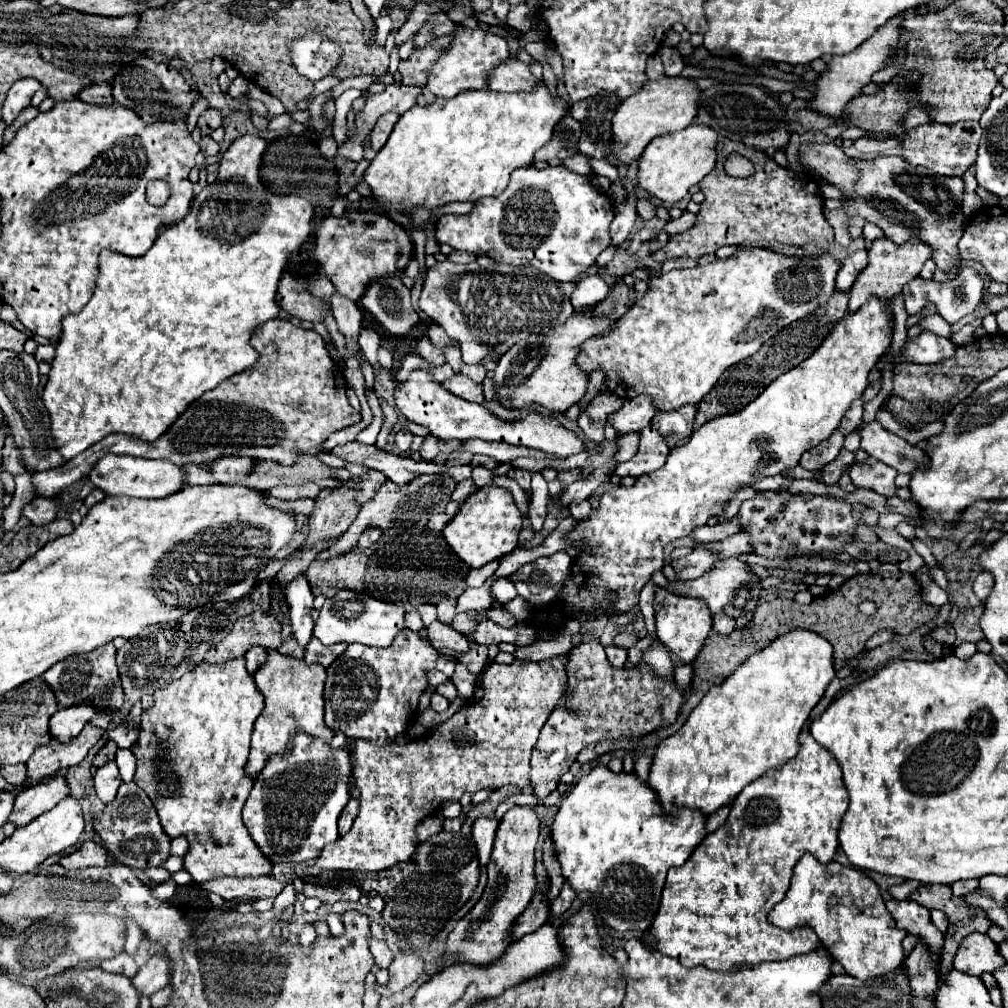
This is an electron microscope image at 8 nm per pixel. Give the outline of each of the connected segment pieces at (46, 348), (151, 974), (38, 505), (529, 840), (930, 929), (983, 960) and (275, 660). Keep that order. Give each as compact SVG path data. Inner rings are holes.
M52 344L39 345L37 353L35 353L35 359L37 359L37 362L51 363L53 355L55 355L55 347Z
M153 955L147 965L143 965L137 975L131 979L133 987L139 991L139 995L153 995L155 991L169 985L169 967L163 955Z
M37 497L31 503L23 507L23 515L33 523L33 525L45 525L57 517L59 503L57 499L47 499L47 497Z
M511 807L497 829L493 861L489 865L489 881L483 891L483 897L477 905L457 921L457 927L451 931L447 939L447 953L461 955L461 963L487 965L501 957L505 949L511 945L509 929L513 927L513 919L525 911L533 893L535 893L535 845L539 837L539 819L531 807Z
M889 899L889 901L887 901L887 911L893 915L893 919L895 919L895 923L897 923L899 929L903 929L903 931L907 931L907 933L919 937L921 941L925 941L925 945L929 947L929 951L933 951L933 957L935 957L937 963L939 963L939 959L941 959L941 943L943 943L945 935L939 933L937 927L933 927L931 917L929 917L929 909L917 905L917 903L913 903L913 901L909 901L909 899L905 899L905 901Z
M985 933L967 935L961 941L961 947L957 949L957 955L953 959L953 967L967 975L981 975L987 971L993 973L1003 965L1005 959L1001 959L997 945Z
M267 651L269 661L253 675L257 689L265 697L265 709L255 721L255 731L251 739L251 755L247 761L247 773L251 779L263 771L265 763L273 755L285 755L291 749L293 735L305 733L311 737L321 737L325 743L331 743L333 731L325 727L323 721L323 683L325 683L325 667L307 665L305 661L285 657L277 651Z

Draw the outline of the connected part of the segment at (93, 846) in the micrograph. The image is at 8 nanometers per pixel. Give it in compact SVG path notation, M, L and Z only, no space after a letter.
M85 841L75 853L61 857L59 865L67 871L77 871L93 865L107 865L107 851L95 841Z

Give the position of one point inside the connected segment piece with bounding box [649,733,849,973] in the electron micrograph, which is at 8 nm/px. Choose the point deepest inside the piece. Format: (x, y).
(713, 912)

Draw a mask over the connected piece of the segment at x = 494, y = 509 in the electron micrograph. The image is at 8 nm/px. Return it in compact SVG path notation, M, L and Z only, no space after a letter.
M491 483L487 487L477 489L473 495L469 495L463 501L461 511L443 529L443 537L461 561L477 569L477 567L483 567L485 563L505 557L517 547L521 523L523 523L523 517L515 505L511 491Z

